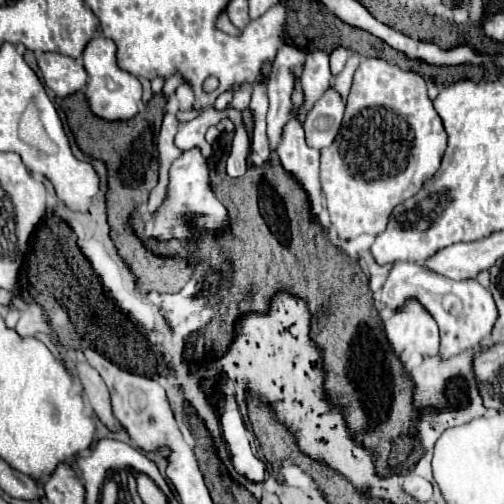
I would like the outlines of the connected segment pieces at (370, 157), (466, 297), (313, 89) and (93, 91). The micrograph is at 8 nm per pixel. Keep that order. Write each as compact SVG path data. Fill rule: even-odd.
M380 58L362 60L346 102L342 132L338 132L334 142L322 150L322 188L332 228L336 230L336 236L329 233L330 241L343 251L358 250L353 247L362 245L370 237L363 235L353 243L344 240L352 240L360 234L380 234L386 228L394 206L414 196L424 180L438 170L444 150L446 132L426 94L422 76L404 72ZM362 162L370 162L376 168L362 174Z
M396 262L388 274L382 292L382 304L388 310L400 310L408 300L416 298L424 310L436 320L440 328L440 358L448 360L464 350L478 348L484 338L492 334L492 326L498 320L498 308L492 294L478 280L452 280L434 274L426 266L412 262Z
M320 50L310 52L306 58L306 66L300 78L302 84L302 94L304 94L304 102L298 108L298 122L304 122L306 114L312 110L312 106L316 104L316 100L330 88L332 84L332 74L330 74L330 66L328 66L330 56L320 52Z
M98 34L86 44L82 58L84 58L84 68L88 72L86 100L88 100L90 112L102 120L108 120L108 122L134 118L138 114L138 102L142 98L142 86L140 86L136 76L132 76L132 74L128 74L116 66L116 44L110 38Z

